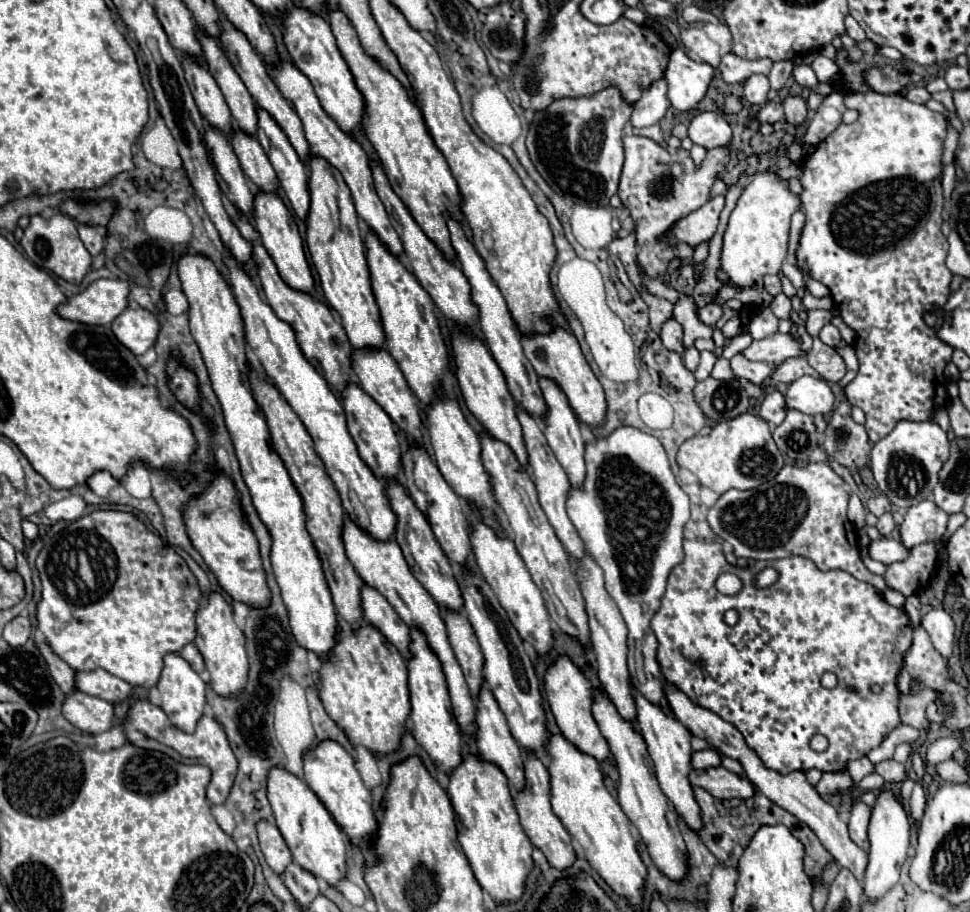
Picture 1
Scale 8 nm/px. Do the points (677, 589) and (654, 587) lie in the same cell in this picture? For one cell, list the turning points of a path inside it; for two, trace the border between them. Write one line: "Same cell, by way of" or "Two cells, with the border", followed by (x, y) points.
Two cells, with the border (654, 615), (655, 610), (659, 609), (659, 602), (661, 602), (661, 598), (665, 593), (667, 580), (672, 569), (682, 562)

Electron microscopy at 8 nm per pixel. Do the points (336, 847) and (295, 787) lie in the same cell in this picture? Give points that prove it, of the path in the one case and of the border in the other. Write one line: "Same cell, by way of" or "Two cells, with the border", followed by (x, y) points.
Same cell, by way of (315, 835), (310, 814)

